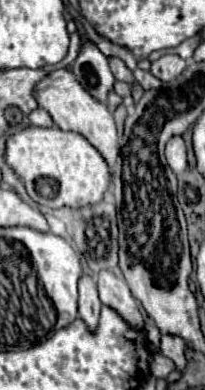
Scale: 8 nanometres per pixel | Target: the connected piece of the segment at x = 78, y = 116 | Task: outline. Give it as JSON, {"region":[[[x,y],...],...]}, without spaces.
{"region":[[[54,70],[52,74],[48,74],[36,88],[34,88],[34,96],[40,104],[40,108],[46,108],[46,112],[52,116],[52,120],[56,122],[56,126],[60,130],[70,130],[76,134],[82,134],[100,154],[102,158],[108,162],[108,166],[112,168],[116,158],[118,158],[118,134],[116,134],[116,124],[114,118],[110,114],[110,110],[106,108],[106,104],[94,100],[74,78],[74,74],[70,70]]]}

